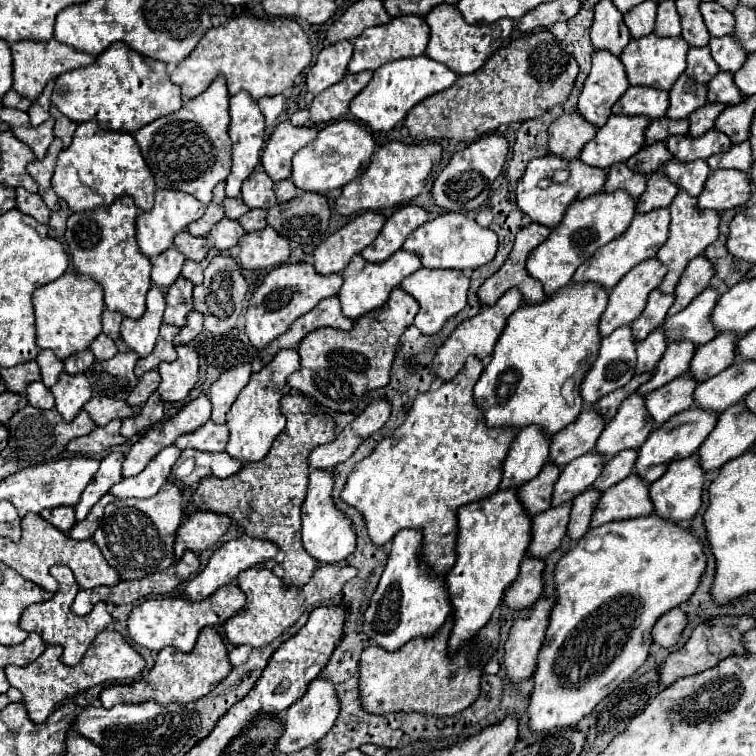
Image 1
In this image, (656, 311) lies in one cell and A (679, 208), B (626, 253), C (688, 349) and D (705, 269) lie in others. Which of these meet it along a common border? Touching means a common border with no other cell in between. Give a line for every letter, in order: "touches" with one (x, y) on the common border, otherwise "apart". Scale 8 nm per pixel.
A: touches (663, 292)
B: apart
C: apart
D: touches (671, 304)

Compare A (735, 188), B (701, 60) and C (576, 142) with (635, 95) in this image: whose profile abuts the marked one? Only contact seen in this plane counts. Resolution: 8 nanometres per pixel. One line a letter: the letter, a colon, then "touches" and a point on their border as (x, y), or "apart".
A: apart
B: apart
C: apart

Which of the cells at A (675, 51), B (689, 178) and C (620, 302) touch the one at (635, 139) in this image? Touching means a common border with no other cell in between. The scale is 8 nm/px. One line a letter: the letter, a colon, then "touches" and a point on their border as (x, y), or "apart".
A: apart
B: apart
C: apart

